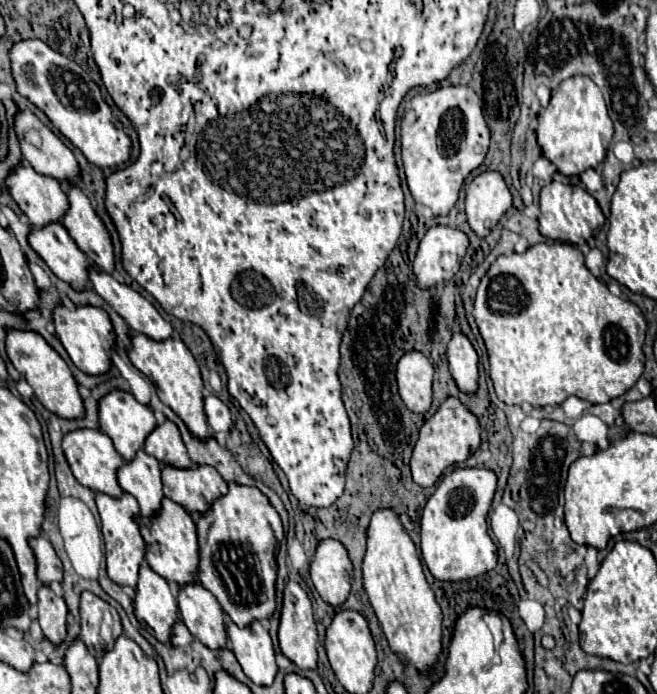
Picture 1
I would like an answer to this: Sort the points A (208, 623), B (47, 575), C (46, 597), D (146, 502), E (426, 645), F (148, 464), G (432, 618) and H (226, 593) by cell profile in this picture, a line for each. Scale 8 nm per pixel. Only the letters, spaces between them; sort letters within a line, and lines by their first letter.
A
B
C
D F
E G
H

